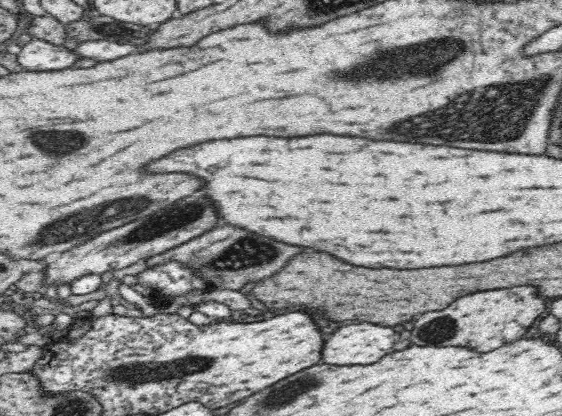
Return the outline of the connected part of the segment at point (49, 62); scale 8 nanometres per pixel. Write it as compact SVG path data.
M33 38L21 47L16 61L24 70L42 72L42 70L62 70L70 68L78 57L64 45L50 44L48 41Z

